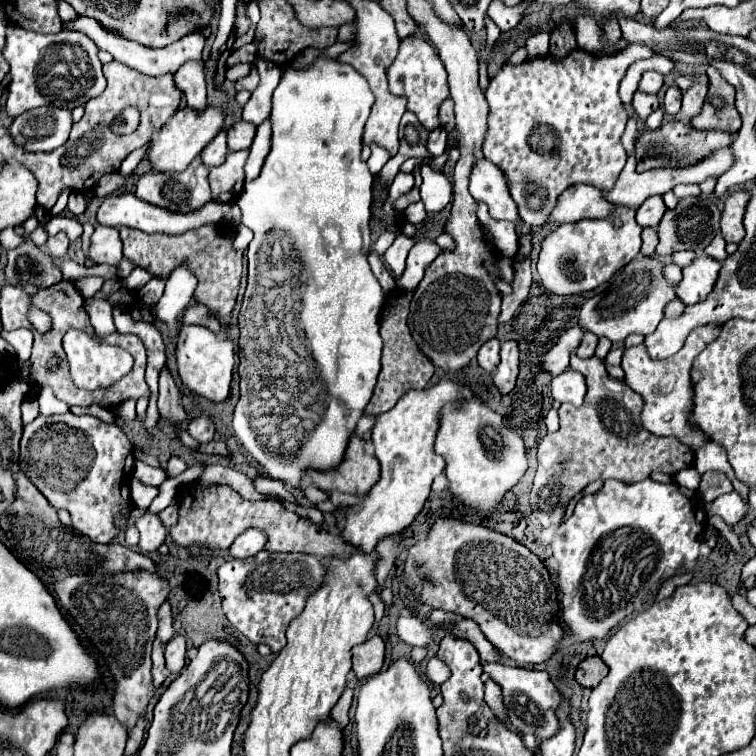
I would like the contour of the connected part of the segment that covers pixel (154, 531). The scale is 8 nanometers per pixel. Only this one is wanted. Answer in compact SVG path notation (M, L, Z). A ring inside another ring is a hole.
M143 513L137 521L135 521L135 527L139 529L141 533L141 541L139 541L139 547L143 553L153 553L157 551L163 543L165 543L165 537L167 537L167 529L165 525L161 523L161 519L153 513Z

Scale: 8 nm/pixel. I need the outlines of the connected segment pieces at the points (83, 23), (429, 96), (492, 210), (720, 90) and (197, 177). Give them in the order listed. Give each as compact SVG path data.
M75 17L71 21L63 21L63 31L85 33L87 37L91 37L95 41L95 45L99 49L111 53L115 61L119 61L119 63L123 63L131 69L137 69L143 75L153 75L153 77L159 77L159 75L165 75L165 73L175 73L187 61L201 61L201 53L203 53L203 47L205 47L205 35L195 31L195 33L185 35L179 41L175 41L175 43L163 47L163 49L151 49L151 47L139 45L135 41L127 41L125 37L119 37L117 33L111 33L109 29L103 29L103 25L99 25L99 21L95 21L93 17Z
M421 37L403 39L397 59L387 69L387 77L389 77L391 93L393 95L407 95L407 99L409 99L407 109L419 117L419 121L423 123L425 129L433 131L435 127L439 127L437 109L439 109L441 101L449 97L449 87L447 87L447 71L443 69L439 55L435 53L435 49L429 41L425 41Z
M481 159L475 165L469 181L469 191L477 201L487 203L489 215L493 219L521 223L519 209L507 189L507 179L503 177L503 169L497 169L497 165L491 165L491 161Z
M707 67L709 93L701 115L693 117L691 125L695 129L723 129L727 133L737 133L741 125L739 111L735 109L735 89L719 77L719 69Z
M197 157L181 173L159 173L159 171L145 173L137 183L135 195L157 207L165 207L171 211L191 211L191 209L197 209L197 207L205 205L207 201L211 201L211 189L209 189L207 175L209 175L209 169L201 163L201 157Z

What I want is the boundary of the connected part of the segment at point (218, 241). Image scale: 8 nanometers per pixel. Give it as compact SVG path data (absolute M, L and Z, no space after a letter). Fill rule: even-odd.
M205 225L181 235L163 235L153 233L147 235L139 229L121 227L121 241L123 241L123 255L129 257L137 267L147 269L155 277L167 277L175 265L187 261L193 273L199 279L199 285L195 289L195 299L211 309L221 323L229 323L229 313L235 305L239 281L241 281L241 269L243 269L243 251L231 249L233 235L219 225Z

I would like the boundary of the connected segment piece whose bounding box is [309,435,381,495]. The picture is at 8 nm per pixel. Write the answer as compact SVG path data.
M357 435L351 437L343 463L329 473L309 473L315 487L325 493L341 491L353 495L367 495L369 489L379 481L381 467L375 455L371 455L365 447L365 441Z

